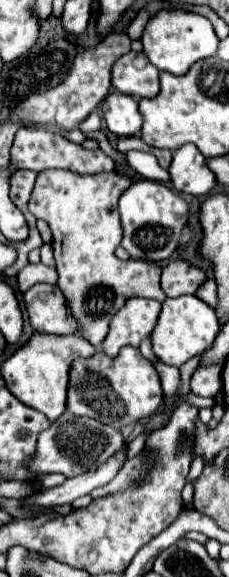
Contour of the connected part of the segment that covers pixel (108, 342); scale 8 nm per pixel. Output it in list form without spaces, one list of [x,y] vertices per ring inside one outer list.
[[[132,297],[128,303],[116,313],[110,323],[110,331],[102,341],[100,349],[108,357],[116,357],[118,351],[126,345],[138,347],[144,337],[150,335],[160,315],[160,301]]]

